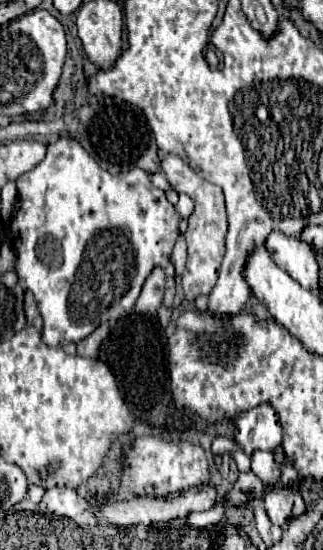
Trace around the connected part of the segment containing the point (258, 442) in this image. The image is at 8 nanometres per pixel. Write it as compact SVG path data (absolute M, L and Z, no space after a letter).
M270 404L242 412L234 424L238 446L252 456L256 450L274 452L282 442L282 426Z

